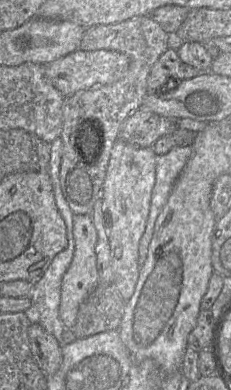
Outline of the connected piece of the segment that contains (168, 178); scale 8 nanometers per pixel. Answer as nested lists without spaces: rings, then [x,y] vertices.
[[[175,146],[168,154],[157,157],[156,181],[146,226],[152,226],[157,210],[160,212],[166,205],[175,182],[193,154],[192,146]]]

